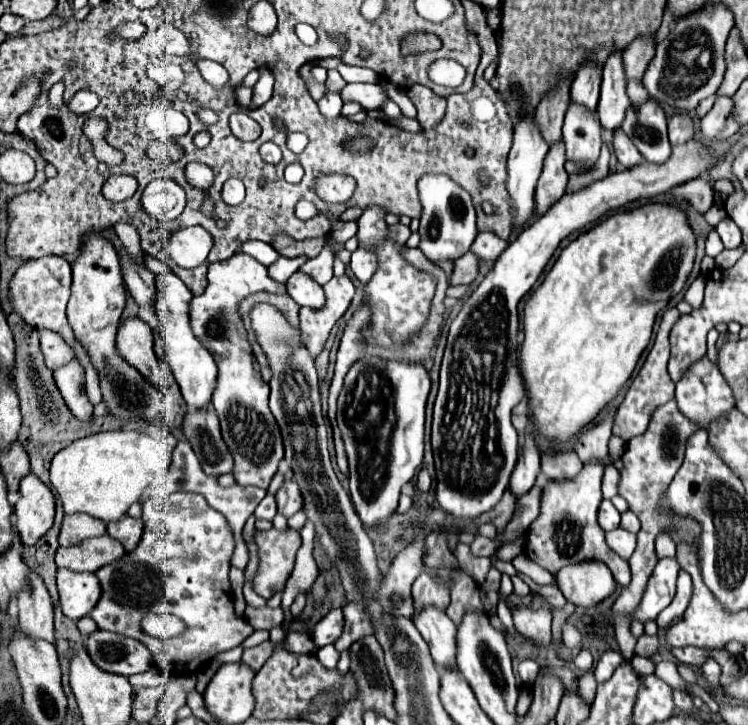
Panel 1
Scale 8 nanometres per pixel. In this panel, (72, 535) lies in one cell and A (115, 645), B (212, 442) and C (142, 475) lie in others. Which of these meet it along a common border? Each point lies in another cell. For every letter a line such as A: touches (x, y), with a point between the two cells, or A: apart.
A: apart
B: apart
C: touches (89, 515)

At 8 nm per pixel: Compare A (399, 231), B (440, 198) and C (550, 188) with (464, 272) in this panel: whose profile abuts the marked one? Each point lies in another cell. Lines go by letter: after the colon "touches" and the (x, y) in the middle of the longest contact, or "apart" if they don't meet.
A: apart
B: touches (462, 255)
C: apart

